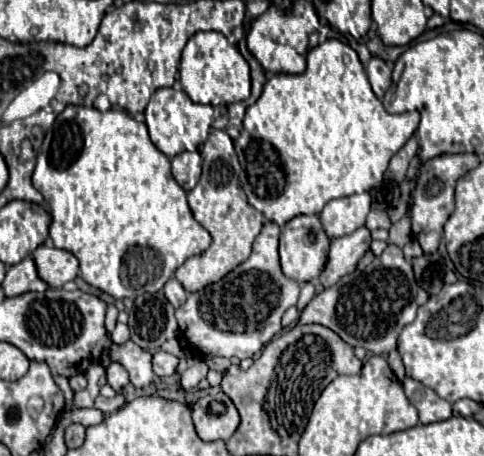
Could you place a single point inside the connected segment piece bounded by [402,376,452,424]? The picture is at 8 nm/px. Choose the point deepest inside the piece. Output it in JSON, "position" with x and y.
{"position":[431,408]}

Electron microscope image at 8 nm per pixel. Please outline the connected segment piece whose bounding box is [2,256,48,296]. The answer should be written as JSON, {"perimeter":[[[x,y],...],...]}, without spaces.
{"perimeter":[[[28,256],[20,264],[14,264],[8,268],[6,278],[2,282],[2,288],[4,288],[6,296],[20,296],[20,294],[30,292],[30,290],[42,292],[48,288],[48,284],[38,278],[34,260]]]}

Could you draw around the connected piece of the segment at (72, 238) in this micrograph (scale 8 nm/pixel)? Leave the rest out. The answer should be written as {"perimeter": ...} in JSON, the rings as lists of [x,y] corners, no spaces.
{"perimeter":[[[68,106],[64,112],[58,114],[54,126],[46,132],[46,138],[44,138],[44,144],[40,148],[40,160],[36,164],[36,170],[34,170],[34,176],[32,176],[32,184],[36,190],[42,192],[42,196],[46,198],[46,202],[50,204],[50,214],[52,214],[52,224],[50,224],[50,238],[54,242],[56,248],[62,248],[62,250],[68,250],[72,252],[78,262],[80,262],[80,276],[94,288],[114,296],[114,298],[136,298],[144,292],[158,292],[164,288],[164,284],[168,282],[168,278],[174,276],[174,272],[178,270],[178,266],[182,266],[188,258],[196,256],[196,254],[202,254],[212,238],[210,234],[194,220],[190,208],[188,208],[188,202],[186,202],[186,192],[176,184],[176,180],[172,178],[172,172],[170,172],[170,160],[150,142],[150,136],[148,136],[148,128],[146,124],[140,124],[136,122],[128,112],[124,110],[106,110],[106,112],[100,112],[96,108],[86,108],[86,106]]]}

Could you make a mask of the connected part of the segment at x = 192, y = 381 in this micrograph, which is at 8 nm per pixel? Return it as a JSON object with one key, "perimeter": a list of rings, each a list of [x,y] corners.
{"perimeter":[[[202,360],[200,361],[200,365],[194,365],[192,369],[189,367],[181,374],[181,387],[185,391],[196,388],[201,379],[207,376],[208,371],[209,367],[207,366],[206,362]]]}

